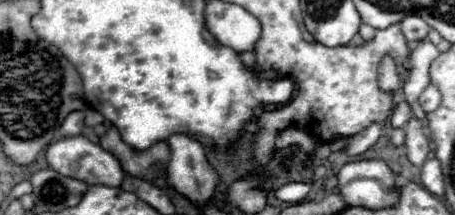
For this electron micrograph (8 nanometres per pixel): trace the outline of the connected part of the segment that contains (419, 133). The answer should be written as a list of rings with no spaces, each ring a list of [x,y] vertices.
[[[411,117],[409,125],[407,125],[407,139],[405,139],[405,149],[407,149],[407,157],[413,165],[423,165],[427,161],[429,155],[429,139],[423,133],[421,121]]]

